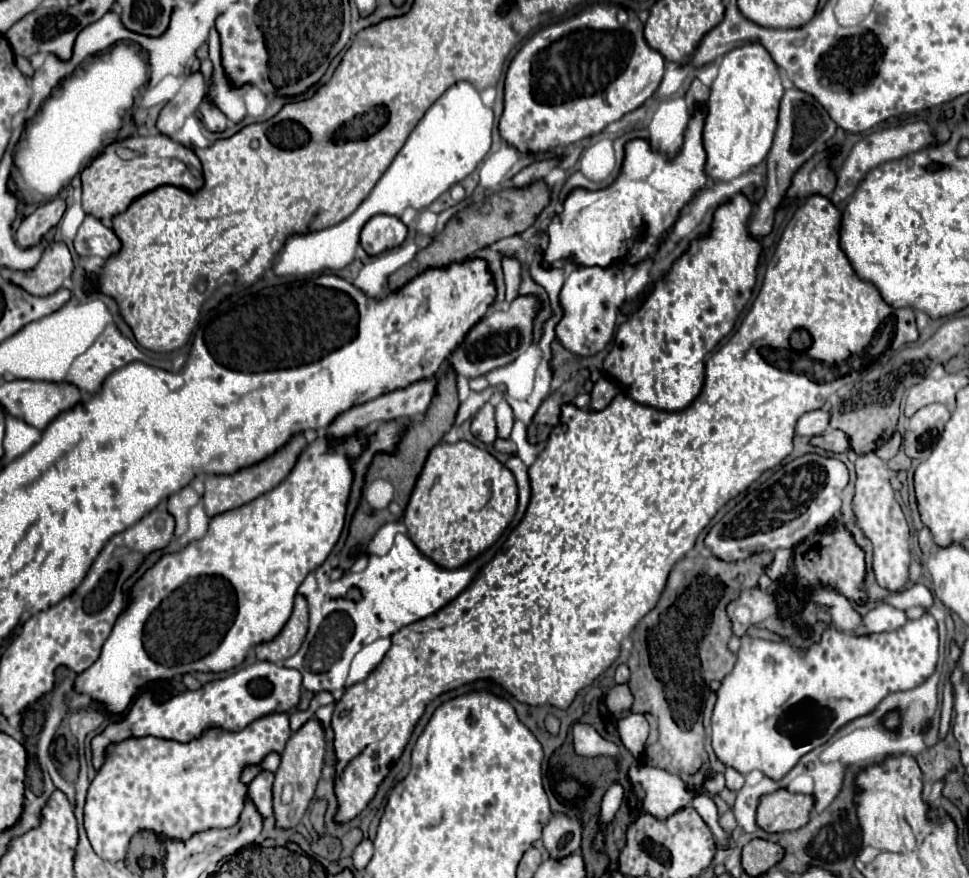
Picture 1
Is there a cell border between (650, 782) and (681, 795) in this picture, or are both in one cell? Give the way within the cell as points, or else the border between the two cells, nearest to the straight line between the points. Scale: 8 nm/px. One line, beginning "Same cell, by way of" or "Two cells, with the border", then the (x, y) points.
Same cell, by way of (665, 787)

